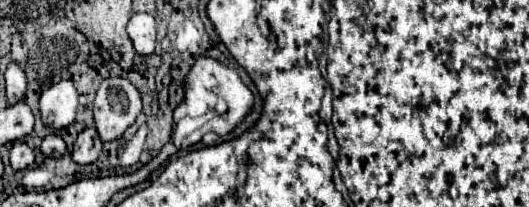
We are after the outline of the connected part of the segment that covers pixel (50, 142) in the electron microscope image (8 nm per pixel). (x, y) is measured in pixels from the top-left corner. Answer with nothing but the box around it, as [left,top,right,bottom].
[41,134,67,158]

